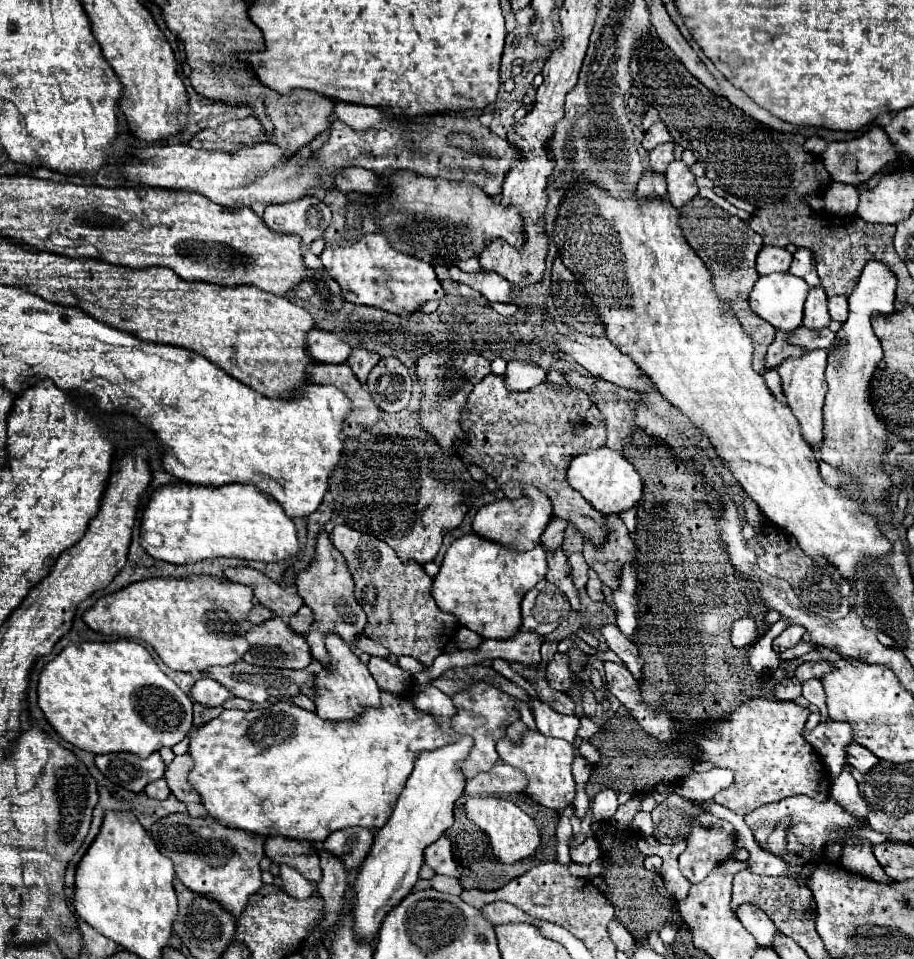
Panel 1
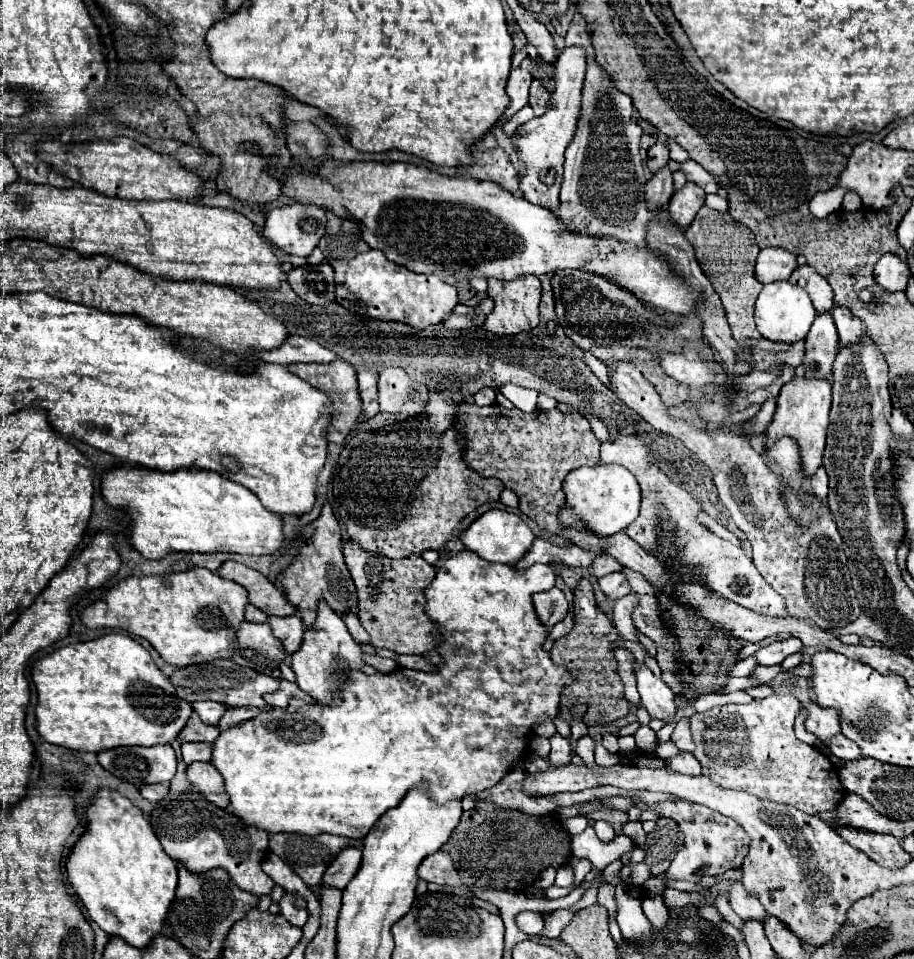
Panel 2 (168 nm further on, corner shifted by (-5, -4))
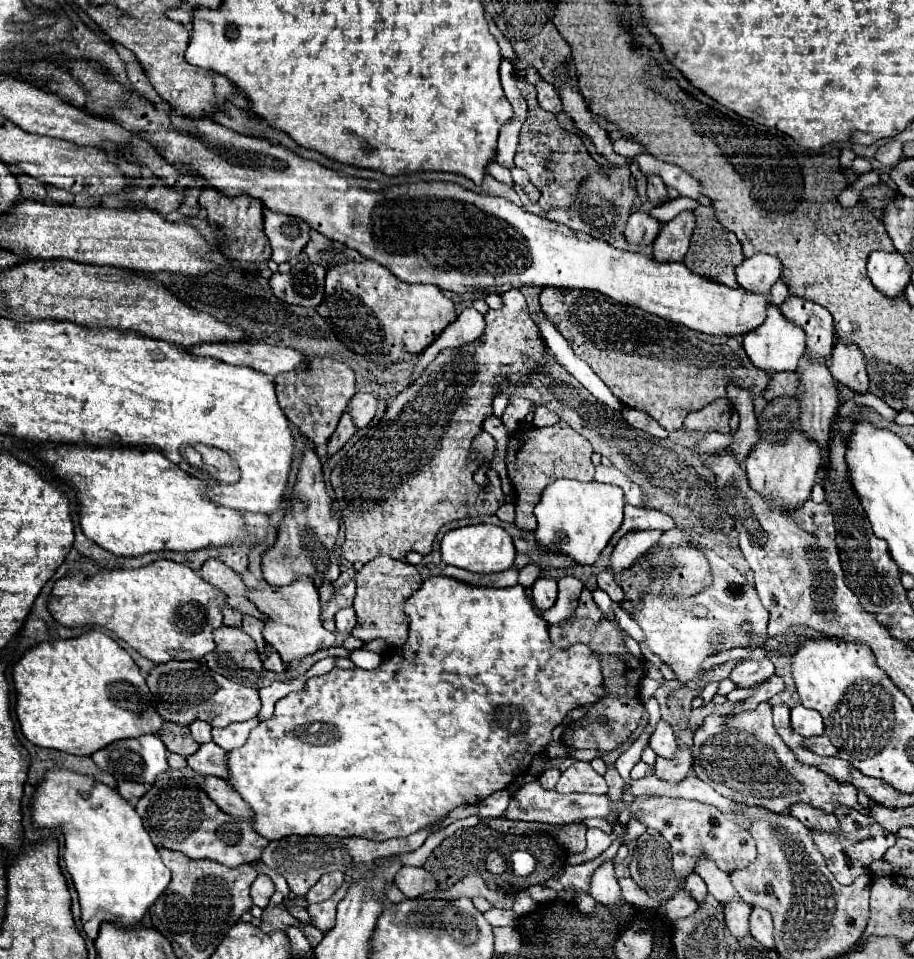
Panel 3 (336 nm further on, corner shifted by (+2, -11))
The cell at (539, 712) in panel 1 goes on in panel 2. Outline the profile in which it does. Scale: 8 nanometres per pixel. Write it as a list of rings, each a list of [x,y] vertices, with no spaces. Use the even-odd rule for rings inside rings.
[[[560,734],[552,736],[550,738],[552,742],[552,752],[548,756],[548,762],[552,768],[558,768],[558,766],[566,766],[568,762],[572,762],[572,748],[568,744],[566,738],[562,738]]]

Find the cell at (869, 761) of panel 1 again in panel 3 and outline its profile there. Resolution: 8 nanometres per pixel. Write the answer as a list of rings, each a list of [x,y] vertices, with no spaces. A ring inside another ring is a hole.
[[[821,735],[821,737],[809,737],[803,741],[803,745],[807,749],[811,749],[813,753],[817,755],[825,755],[825,757],[835,757],[839,751],[835,749],[835,745],[829,741],[827,735]]]

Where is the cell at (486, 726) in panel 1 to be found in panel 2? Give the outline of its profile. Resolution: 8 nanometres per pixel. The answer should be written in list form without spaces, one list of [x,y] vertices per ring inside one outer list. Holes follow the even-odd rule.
[[[462,550],[456,556],[448,558],[436,572],[436,578],[432,584],[424,590],[426,594],[426,614],[428,618],[440,626],[440,644],[436,652],[440,654],[442,662],[436,672],[418,672],[410,668],[396,668],[390,674],[364,674],[358,670],[352,670],[350,676],[346,676],[346,682],[336,690],[334,700],[330,704],[322,702],[304,702],[298,698],[292,698],[286,708],[270,710],[266,712],[268,722],[262,722],[260,718],[254,718],[250,722],[244,722],[242,726],[234,726],[230,730],[224,730],[218,740],[214,742],[212,750],[212,764],[220,770],[224,776],[226,792],[230,796],[230,808],[238,818],[242,818],[246,824],[254,824],[270,834],[276,832],[298,832],[298,834],[336,834],[336,836],[346,836],[346,838],[366,838],[366,834],[374,828],[374,824],[382,818],[382,814],[390,808],[396,808],[400,800],[416,786],[426,782],[426,790],[430,794],[430,800],[436,804],[446,804],[448,800],[460,800],[466,794],[474,794],[486,788],[492,788],[498,784],[510,770],[514,760],[524,758],[530,752],[530,740],[534,736],[534,726],[542,724],[546,720],[552,720],[558,714],[560,706],[560,696],[566,686],[574,682],[570,676],[570,670],[564,666],[558,666],[552,662],[550,654],[542,648],[548,628],[540,622],[536,616],[534,604],[532,604],[532,594],[538,590],[548,590],[554,586],[556,572],[552,566],[546,564],[534,564],[528,570],[516,570],[514,566],[506,564],[492,564],[488,560],[478,558],[478,554],[470,550]]]

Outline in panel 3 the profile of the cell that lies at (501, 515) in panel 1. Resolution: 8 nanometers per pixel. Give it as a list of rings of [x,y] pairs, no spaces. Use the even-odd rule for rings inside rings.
[[[491,523],[467,525],[467,527],[459,527],[459,529],[445,533],[441,541],[441,557],[447,565],[455,565],[467,571],[499,573],[499,571],[507,571],[513,567],[515,545],[513,545],[511,535],[499,525],[491,525]]]

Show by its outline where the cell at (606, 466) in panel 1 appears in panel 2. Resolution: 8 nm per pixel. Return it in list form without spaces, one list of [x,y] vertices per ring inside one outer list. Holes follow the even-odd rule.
[[[600,464],[596,468],[580,466],[564,478],[562,488],[566,494],[566,506],[560,512],[562,526],[574,530],[588,530],[592,534],[606,538],[628,528],[634,522],[634,518],[638,518],[640,486],[632,472],[628,472],[622,466],[616,464]]]

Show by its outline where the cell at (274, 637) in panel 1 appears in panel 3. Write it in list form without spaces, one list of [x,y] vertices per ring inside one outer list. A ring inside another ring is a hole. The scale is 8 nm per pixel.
[[[223,625],[223,627],[213,631],[213,637],[215,637],[217,649],[203,657],[203,663],[207,667],[211,667],[213,671],[219,671],[221,675],[231,677],[233,681],[249,685],[249,687],[255,687],[255,689],[263,689],[263,687],[271,685],[273,681],[283,681],[281,673],[273,673],[273,671],[265,671],[263,669],[263,663],[261,663],[261,659],[257,655],[257,649],[255,649],[255,641],[247,633],[243,633],[241,629]]]

